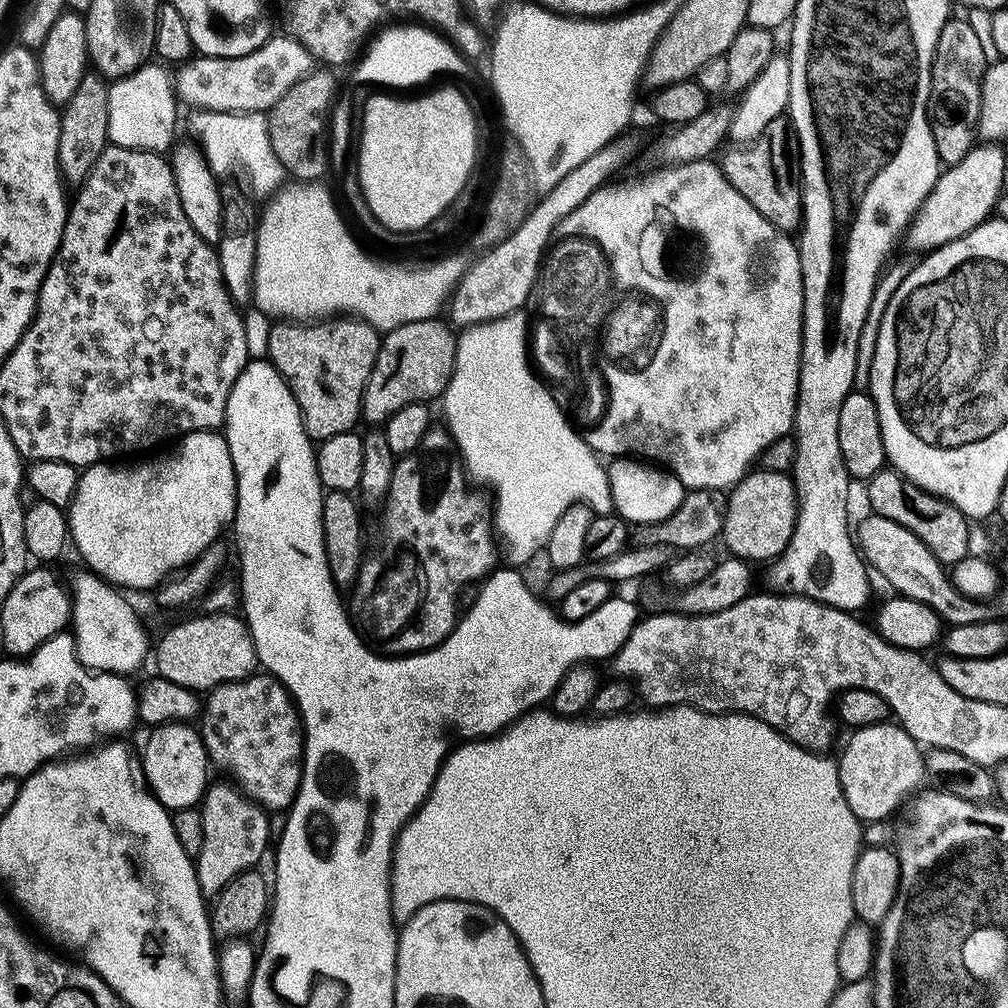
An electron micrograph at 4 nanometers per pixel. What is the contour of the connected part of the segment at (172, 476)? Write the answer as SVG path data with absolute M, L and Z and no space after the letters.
M216 430L191 432L189 436L179 437L176 446L176 452L157 460L144 460L141 464L101 462L89 464L79 473L76 492L66 509L70 540L88 563L85 565L113 586L155 589L177 568L188 567L210 545L217 543L220 531L233 523L236 471L227 439Z

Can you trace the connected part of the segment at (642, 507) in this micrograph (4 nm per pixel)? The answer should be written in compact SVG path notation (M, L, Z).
M616 458L607 465L608 492L612 495L612 506L615 515L632 526L657 524L674 510L682 502L686 491L684 483L671 472L660 466L653 466L648 462L641 462L636 458Z

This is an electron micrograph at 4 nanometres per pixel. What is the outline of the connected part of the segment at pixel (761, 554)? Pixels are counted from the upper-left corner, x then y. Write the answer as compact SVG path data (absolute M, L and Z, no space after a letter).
M749 471L747 476L732 485L727 493L728 505L726 506L726 518L722 541L729 548L731 555L739 560L754 562L754 560L766 560L772 562L783 554L790 538L794 534L796 525L796 481L787 471L784 472L756 472Z

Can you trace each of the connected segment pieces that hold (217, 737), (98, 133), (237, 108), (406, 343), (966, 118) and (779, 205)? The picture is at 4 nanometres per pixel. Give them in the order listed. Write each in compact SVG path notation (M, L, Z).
M251 674L242 680L228 681L213 688L203 701L202 711L198 716L198 731L204 740L209 761L215 767L217 764L218 767L225 768L233 776L228 775L236 788L249 800L259 804L264 810L291 808L302 778L304 729L292 696L274 677L267 674Z
M95 71L84 74L70 102L63 105L58 140L60 174L67 185L79 186L84 183L90 170L109 145L109 85Z
M287 34L269 35L268 40L262 46L258 46L258 50L254 50L245 56L238 58L218 58L217 56L201 56L189 58L179 65L180 69L174 72L174 87L177 97L181 101L184 100L196 110L206 112L258 112L267 113L268 109L278 102L278 98L282 98L282 94L286 94L286 90L290 90L290 86L294 86L294 82L298 82L302 77L307 76L313 71L314 61L310 53L306 50L306 46L299 44L295 38Z
M433 318L406 322L383 333L378 358L374 362L374 370L368 379L364 401L360 407L365 421L369 420L372 426L382 426L390 417L398 414L402 406L428 404L443 397L454 374L458 336L442 321L443 319Z
M950 18L938 34L932 63L932 99L928 102L928 125L934 134L941 165L962 162L977 143L982 110L982 82L988 69L985 51L967 18Z
M787 119L770 122L767 132L758 140L752 141L747 148L732 146L722 159L724 177L780 232L795 233L802 224L802 205L800 203L800 181L798 168L794 161L798 152L794 147L794 136Z

